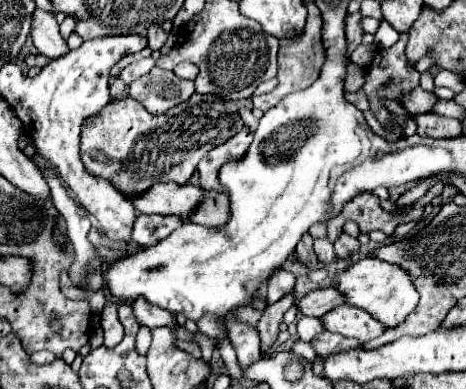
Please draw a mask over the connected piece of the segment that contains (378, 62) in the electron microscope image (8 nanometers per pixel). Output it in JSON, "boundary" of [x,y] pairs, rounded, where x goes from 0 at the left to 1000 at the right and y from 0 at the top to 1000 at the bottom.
{"boundary":[[[858,85],[850,116],[833,126],[811,126],[798,162],[781,188],[777,234],[790,249],[794,285],[815,316],[815,301],[833,301],[837,285],[824,275],[824,254],[850,254],[850,239],[876,239],[893,219],[884,203],[897,198],[897,183],[876,177],[876,157],[867,141],[876,111],[876,85]]]}

